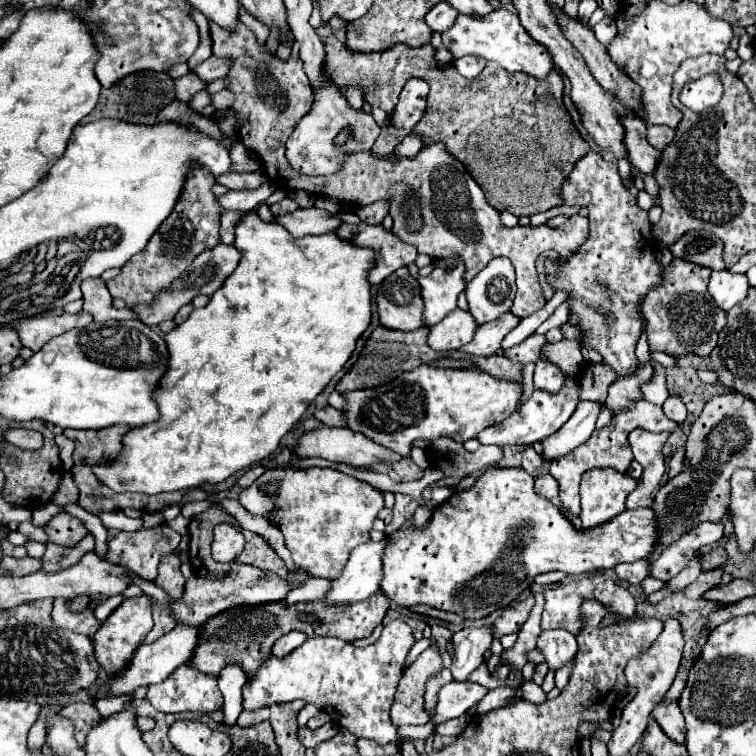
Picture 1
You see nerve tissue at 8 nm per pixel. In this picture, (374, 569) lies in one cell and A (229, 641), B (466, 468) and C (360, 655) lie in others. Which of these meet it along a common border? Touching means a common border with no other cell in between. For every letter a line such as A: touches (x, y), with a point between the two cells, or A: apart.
A: touches (350, 602)
B: apart
C: apart

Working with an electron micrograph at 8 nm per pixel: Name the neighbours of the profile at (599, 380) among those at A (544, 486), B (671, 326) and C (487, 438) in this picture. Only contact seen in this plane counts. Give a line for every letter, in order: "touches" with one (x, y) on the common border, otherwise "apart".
A: apart
B: apart
C: touches (578, 387)

